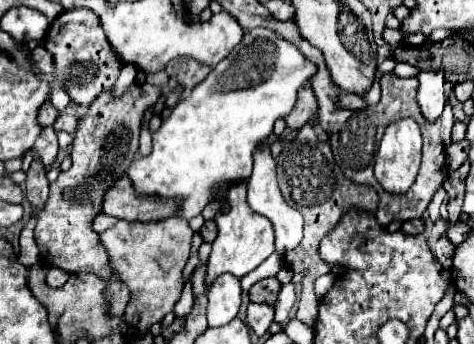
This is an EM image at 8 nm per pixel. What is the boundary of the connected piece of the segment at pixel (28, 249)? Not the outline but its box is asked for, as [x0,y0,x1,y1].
[18,217,38,267]

